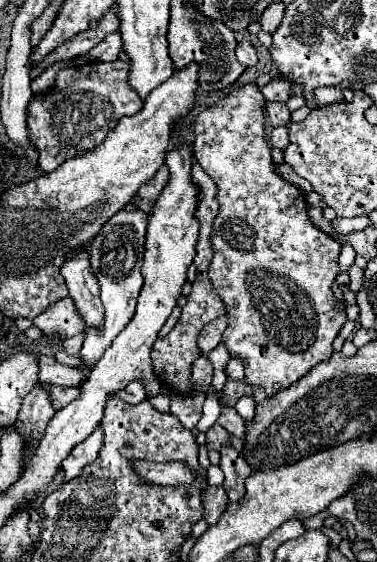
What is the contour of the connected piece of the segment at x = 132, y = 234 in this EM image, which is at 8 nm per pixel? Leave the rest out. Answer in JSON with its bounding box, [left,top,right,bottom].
[81,209,147,369]

